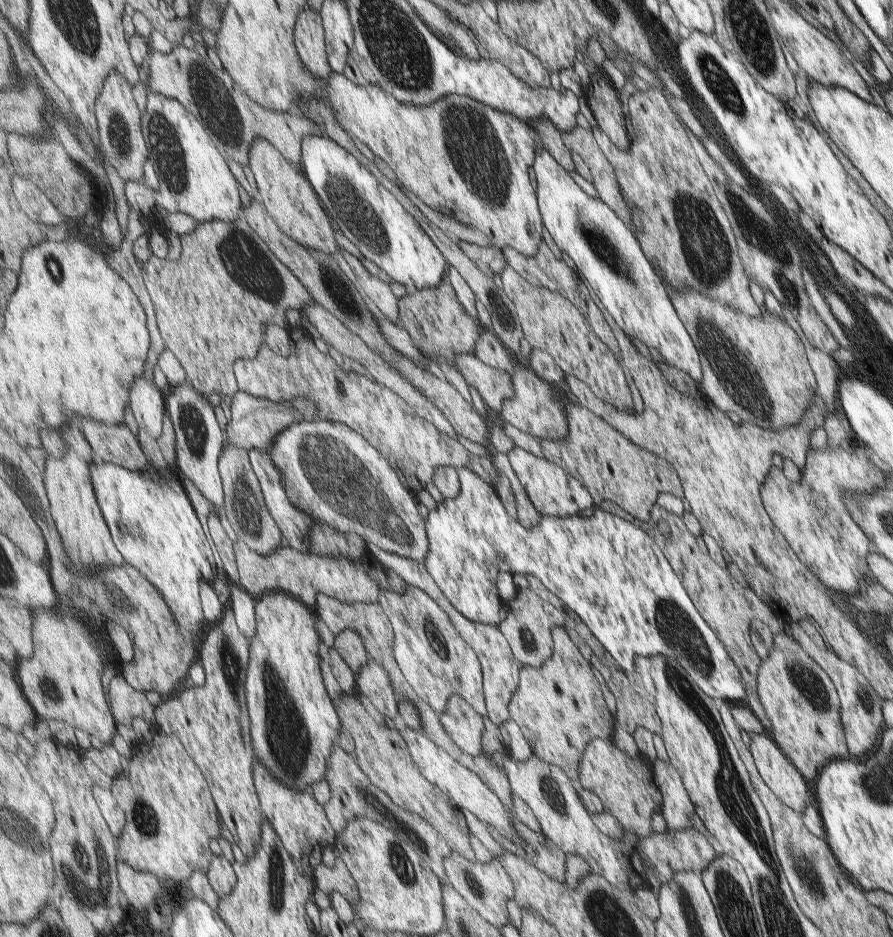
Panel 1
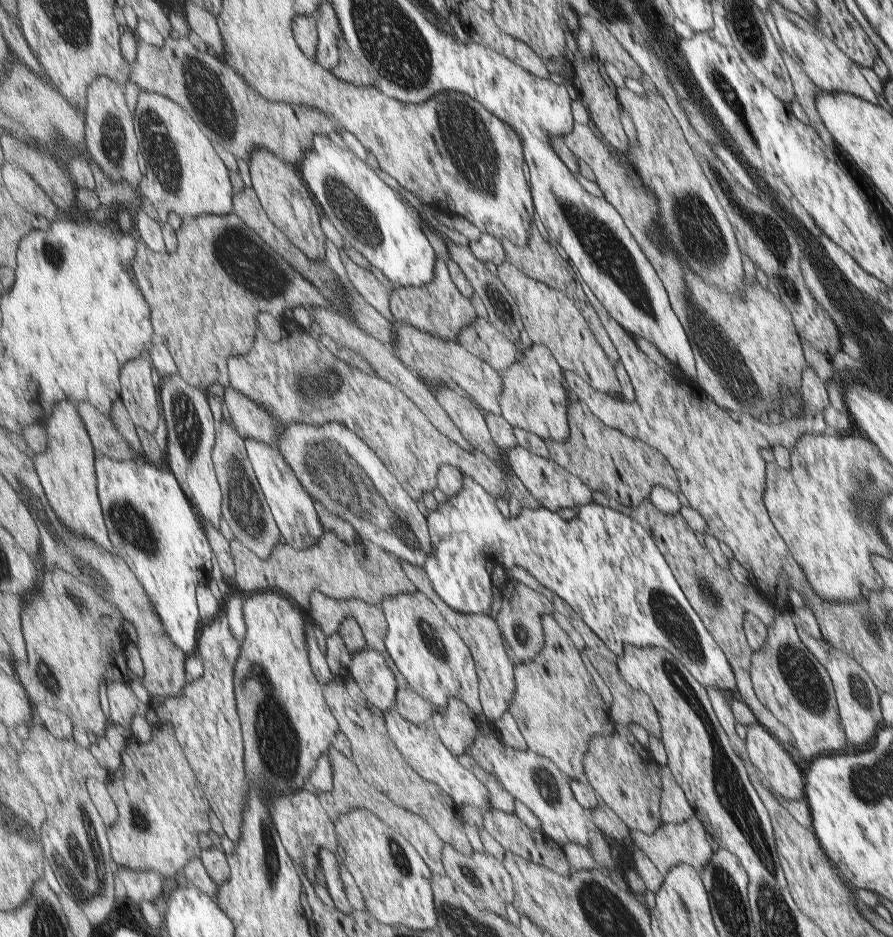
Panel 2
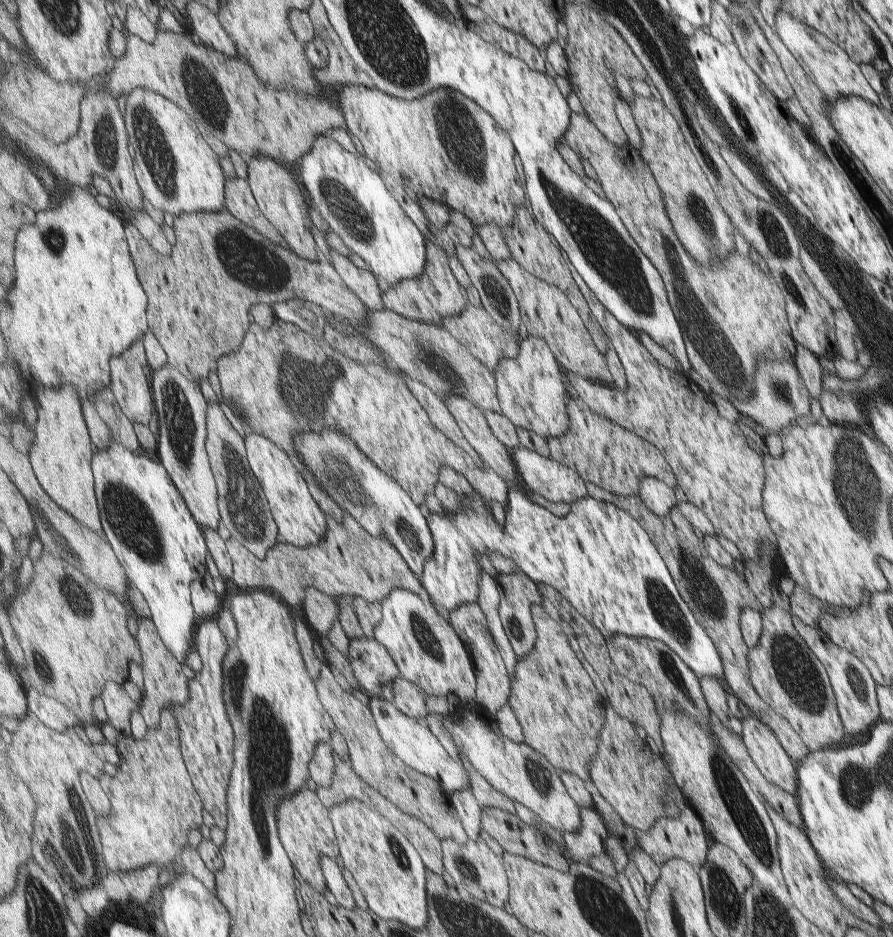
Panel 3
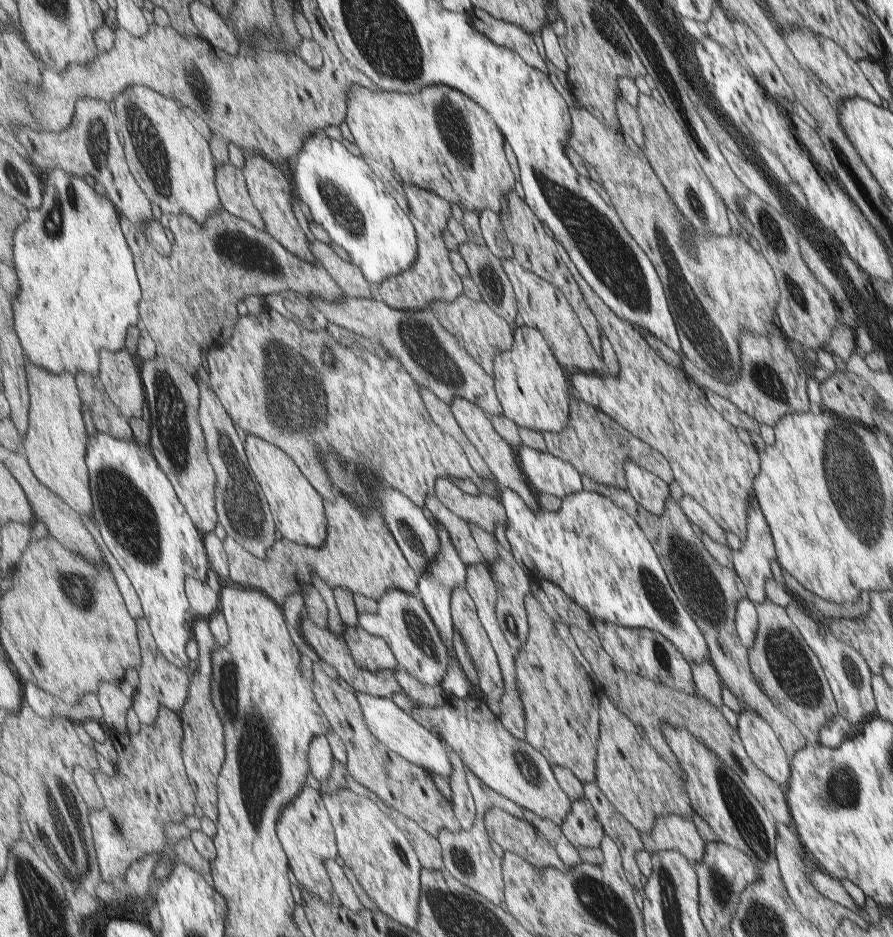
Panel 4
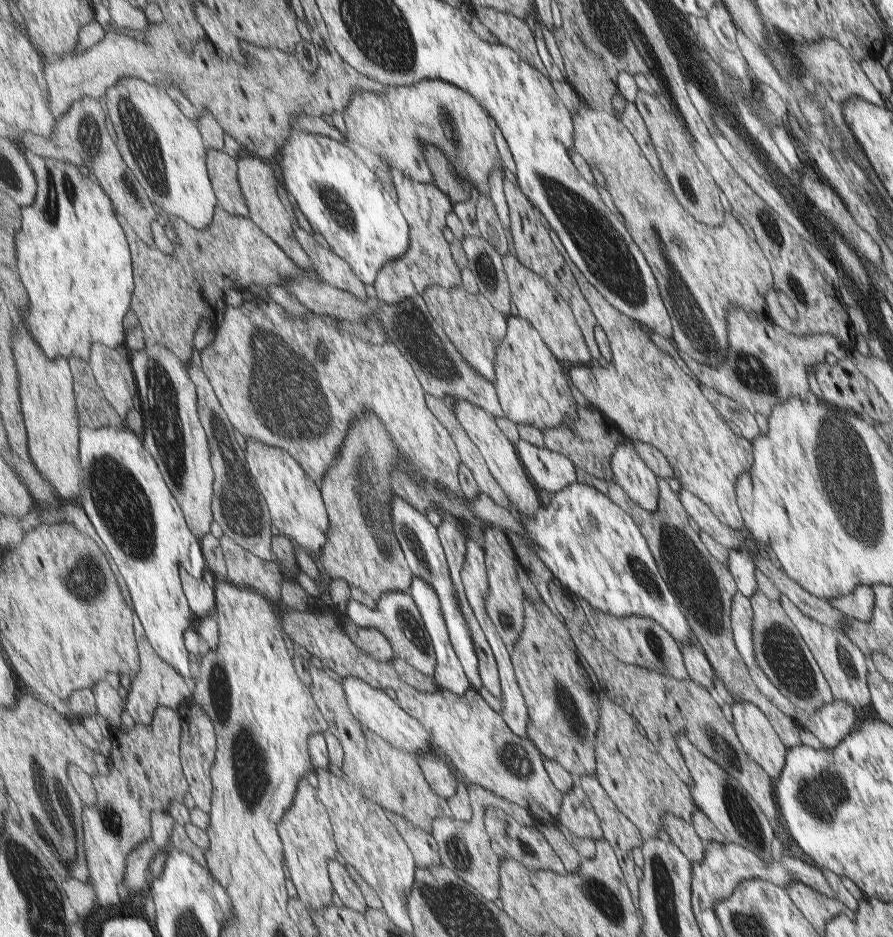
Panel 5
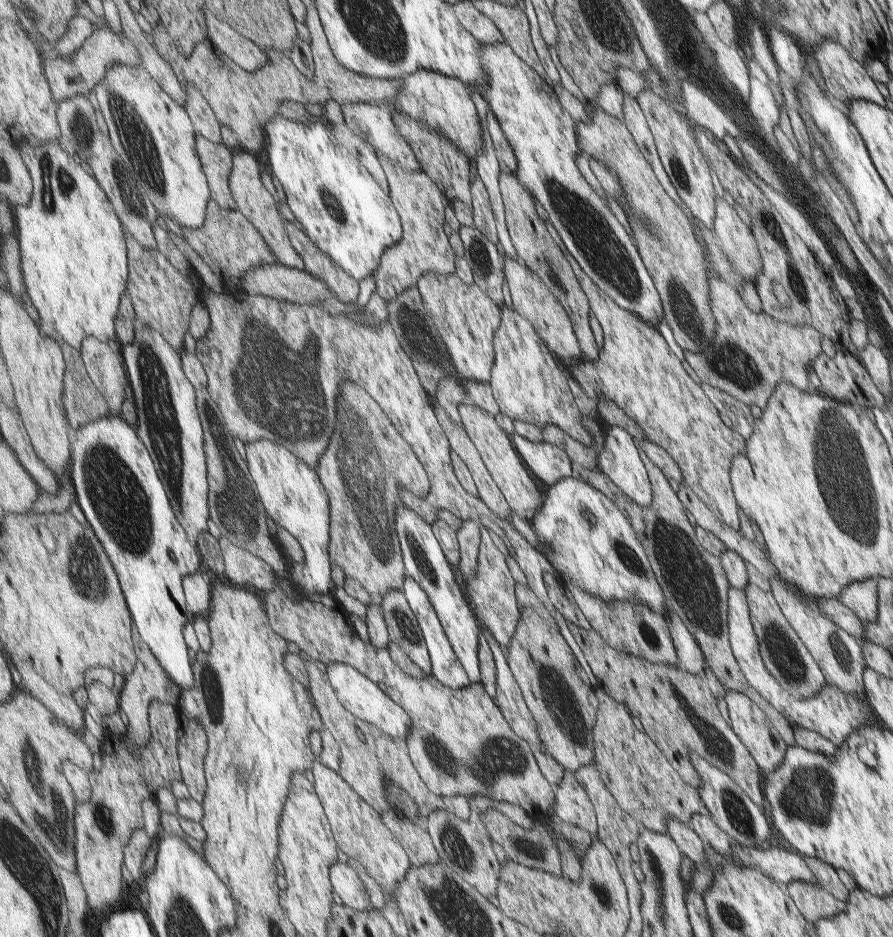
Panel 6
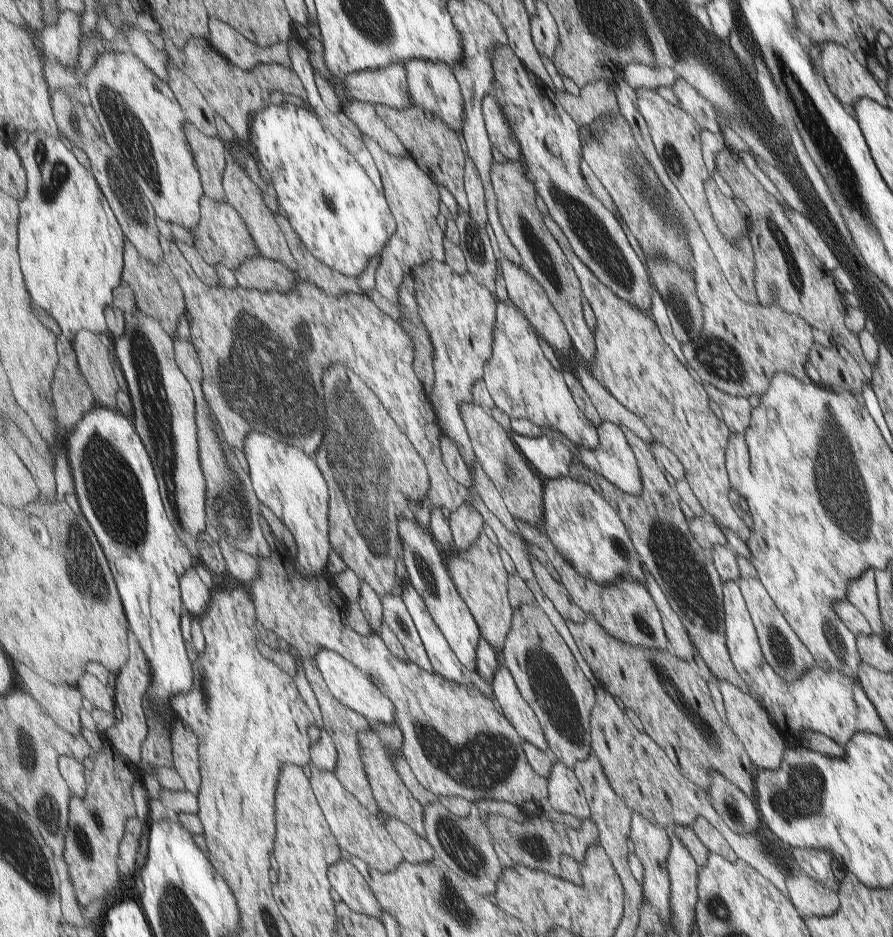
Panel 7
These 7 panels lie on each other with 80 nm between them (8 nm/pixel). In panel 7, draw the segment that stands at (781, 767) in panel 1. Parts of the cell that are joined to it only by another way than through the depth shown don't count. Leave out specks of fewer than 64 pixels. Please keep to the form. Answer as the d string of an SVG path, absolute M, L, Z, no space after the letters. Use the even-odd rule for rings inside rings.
M725 680L716 681L725 714L725 723L741 742L749 761L755 769L777 769L781 763L786 742L777 734L773 724L769 722L764 708L757 702L752 694L745 694L733 684Z

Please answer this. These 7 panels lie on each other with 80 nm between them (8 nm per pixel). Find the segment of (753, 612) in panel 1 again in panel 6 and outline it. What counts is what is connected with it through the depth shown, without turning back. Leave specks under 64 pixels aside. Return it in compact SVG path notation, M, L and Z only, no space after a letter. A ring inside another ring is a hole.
M635 440L637 454L645 468L649 488L651 488L651 504L649 506L639 506L633 500L626 498L614 483L599 470L591 470L573 461L570 462L572 478L591 484L595 490L599 490L605 498L611 500L616 508L625 516L625 520L630 523L635 538L639 540L645 558L649 562L649 568L663 592L668 608L671 608L681 623L687 628L689 634L703 656L704 664L715 675L724 690L739 692L750 700L764 713L764 716L771 722L771 725L786 746L794 746L794 734L789 722L773 710L757 694L746 678L743 678L739 670L738 662L735 662L734 654L731 652L729 634L727 632L727 594L730 586L725 578L723 568L719 558L711 556L706 552L695 538L692 522L686 517L684 507L679 502L676 493L671 490L667 483L666 476L659 471L659 468L650 462L641 450L641 446Z

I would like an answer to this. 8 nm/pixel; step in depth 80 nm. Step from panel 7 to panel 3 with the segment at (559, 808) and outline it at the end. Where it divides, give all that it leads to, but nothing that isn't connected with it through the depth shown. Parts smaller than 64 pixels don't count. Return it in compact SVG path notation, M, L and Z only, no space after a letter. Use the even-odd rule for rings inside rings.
M595 808L582 809L582 828L577 833L565 833L564 842L571 863L588 864L591 858L605 852L604 840L608 837Z

